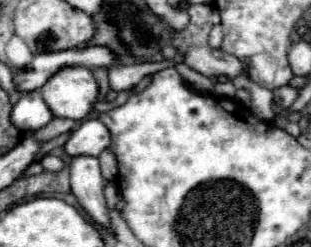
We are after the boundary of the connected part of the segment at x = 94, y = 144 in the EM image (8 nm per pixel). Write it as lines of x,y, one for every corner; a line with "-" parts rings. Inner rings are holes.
85,119
77,131
73,131
71,139
65,143
65,151
69,155
99,155
103,149
111,145
111,133
105,123
99,119

